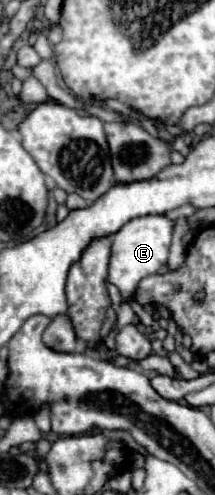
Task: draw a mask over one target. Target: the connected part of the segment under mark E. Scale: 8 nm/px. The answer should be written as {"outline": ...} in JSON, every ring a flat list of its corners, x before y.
{"outline":[[150,214,150,216,132,218,128,224,124,224,118,232,110,236,112,256,110,256,110,268,108,268,108,282,114,284,124,298,138,288,138,282,142,278,156,274,166,264,172,230,174,230,172,220,168,220,162,214]]}

